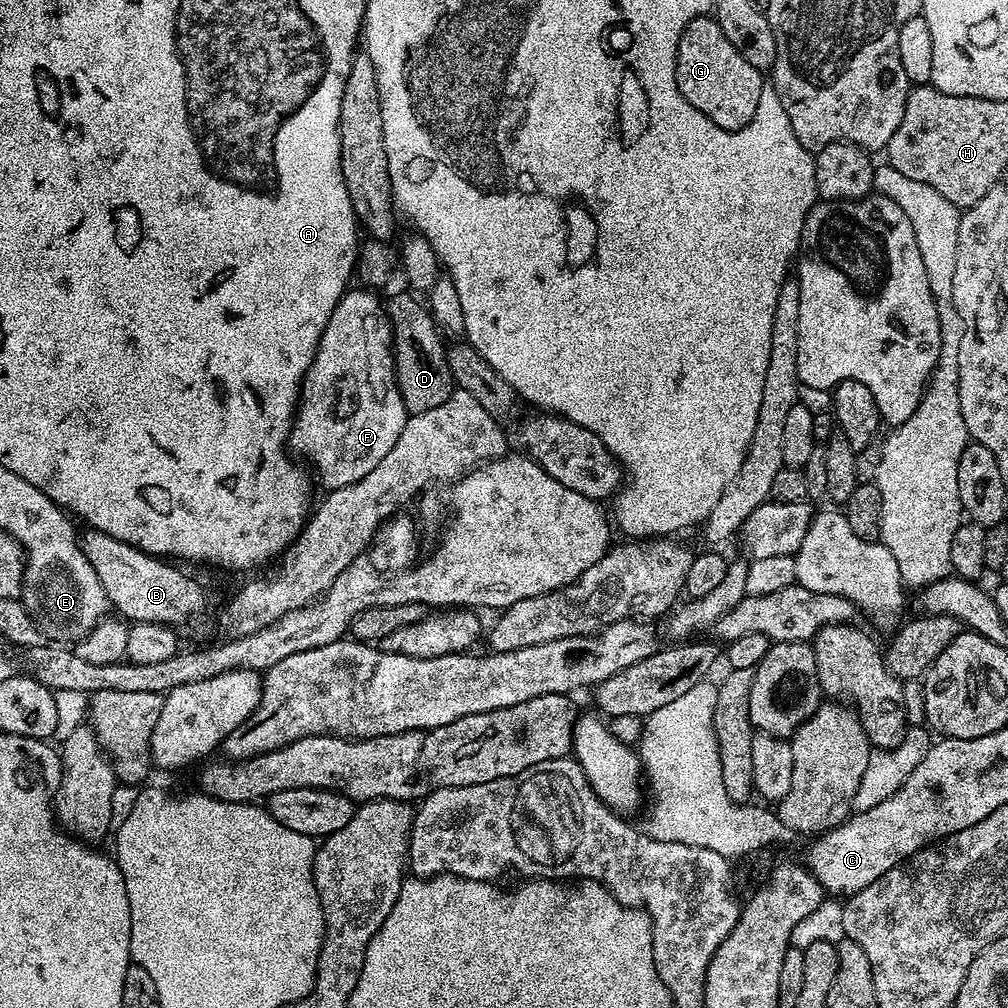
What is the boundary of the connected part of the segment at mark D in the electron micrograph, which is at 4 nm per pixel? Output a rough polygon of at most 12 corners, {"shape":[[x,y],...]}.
{"shape":[[411,291],[386,300],[408,413],[454,391],[448,349]]}

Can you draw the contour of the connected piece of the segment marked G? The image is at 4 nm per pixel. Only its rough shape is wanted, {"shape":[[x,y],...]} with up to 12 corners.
{"shape":[[716,19],[680,30],[674,82],[694,110],[737,132],[766,80]]}

